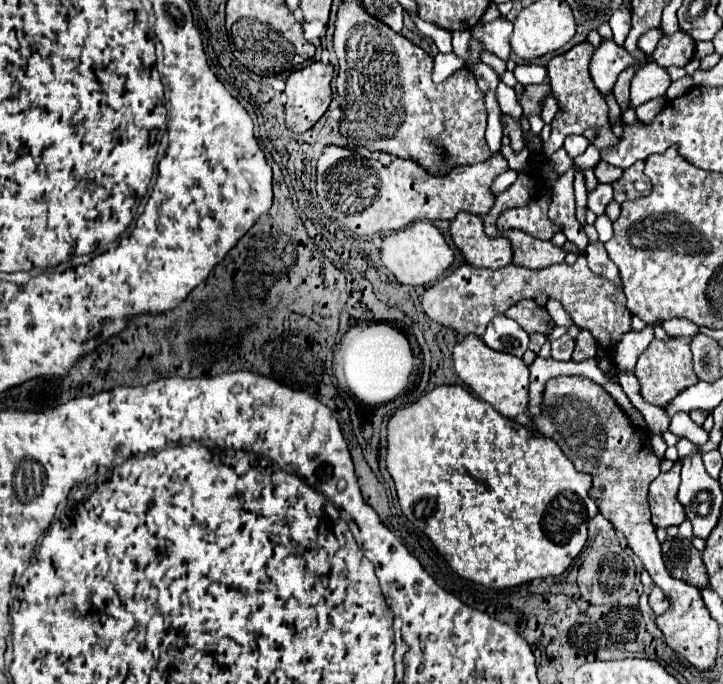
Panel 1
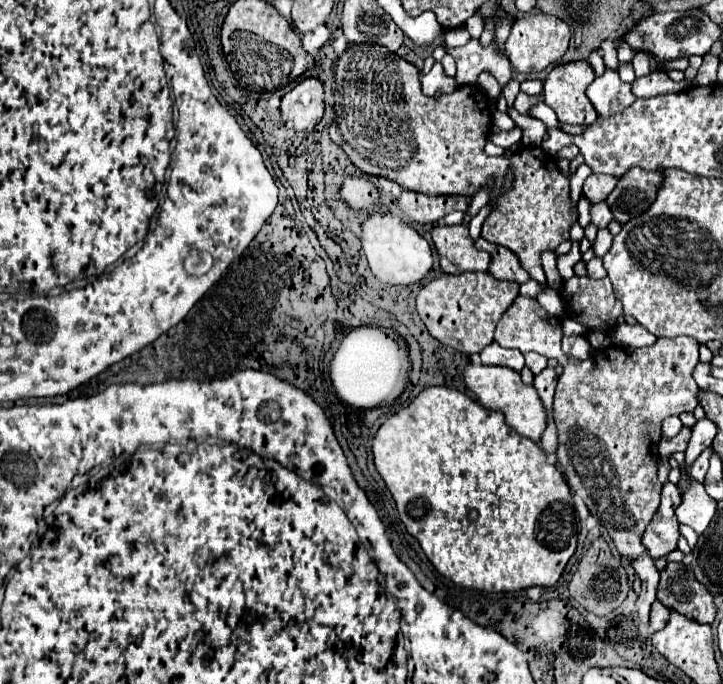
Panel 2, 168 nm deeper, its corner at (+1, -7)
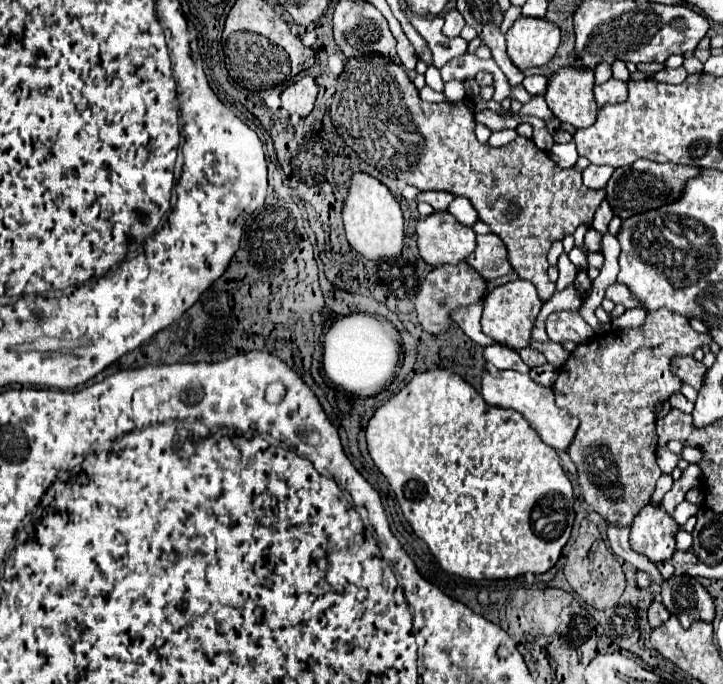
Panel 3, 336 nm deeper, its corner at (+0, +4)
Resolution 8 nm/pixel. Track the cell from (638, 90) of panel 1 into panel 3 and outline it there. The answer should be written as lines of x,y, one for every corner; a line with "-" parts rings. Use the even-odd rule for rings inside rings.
680,66
680,68
666,68
662,72
656,72
654,74
654,80
666,82
666,84
682,84
686,80
686,76
688,76
686,68

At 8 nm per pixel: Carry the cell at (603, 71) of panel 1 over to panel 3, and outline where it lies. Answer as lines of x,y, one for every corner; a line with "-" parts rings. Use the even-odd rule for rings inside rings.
610,78
606,84
594,88
594,96
596,96
596,102
598,102
600,108
606,106
606,104
624,102
626,96
628,96
628,92
626,92
626,82
620,82
620,80

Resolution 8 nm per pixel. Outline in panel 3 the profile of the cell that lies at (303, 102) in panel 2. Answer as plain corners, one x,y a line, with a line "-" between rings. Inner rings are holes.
302,76
298,82
288,86
280,98
282,98
282,108
288,110
290,114
308,116
314,108
316,96
318,96
318,86
314,78

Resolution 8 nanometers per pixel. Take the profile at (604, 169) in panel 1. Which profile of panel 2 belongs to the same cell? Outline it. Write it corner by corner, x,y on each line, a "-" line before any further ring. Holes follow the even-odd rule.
589,175
585,185
583,185
583,195
591,201
591,203
599,203
603,199
607,199
607,195
615,189
617,185
617,177
613,175

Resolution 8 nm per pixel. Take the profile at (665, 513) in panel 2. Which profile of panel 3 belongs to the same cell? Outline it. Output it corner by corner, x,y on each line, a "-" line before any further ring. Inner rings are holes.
644,506
632,522
630,530
630,548
638,554
644,554
650,562
666,562
676,550
676,532
678,524
672,516
662,512
662,508

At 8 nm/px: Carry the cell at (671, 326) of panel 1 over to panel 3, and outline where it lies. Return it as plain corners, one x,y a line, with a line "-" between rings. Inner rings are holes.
632,308
632,310
626,310
620,318
614,318
612,326
614,328
636,328
636,326
642,326
644,318
646,318
644,308

